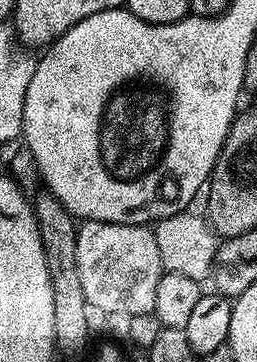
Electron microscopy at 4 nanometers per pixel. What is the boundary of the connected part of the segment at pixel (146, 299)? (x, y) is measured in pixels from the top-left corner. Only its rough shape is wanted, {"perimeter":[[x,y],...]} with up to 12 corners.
{"perimeter":[[152,227],[77,229],[90,309],[153,311],[163,267]]}

